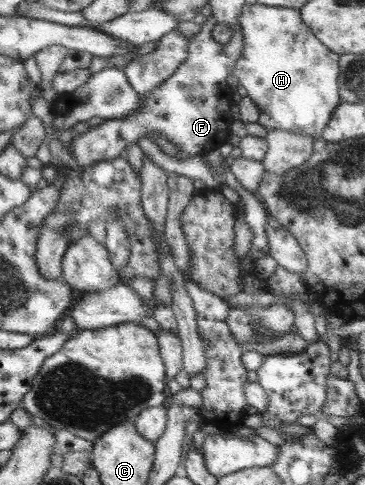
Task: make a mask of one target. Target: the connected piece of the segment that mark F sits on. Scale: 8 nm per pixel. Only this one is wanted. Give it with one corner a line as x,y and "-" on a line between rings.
212,18
203,23
202,30
189,38
189,55
184,64
162,86
141,97
142,108
123,119
107,119
90,127
84,134
75,136
69,155
86,167
104,160
125,156
126,148
142,140
146,134
161,134
177,144
185,156
193,157
203,152
219,149
229,142
232,122
237,118
233,105
235,88
228,86
228,78
242,56
244,37
242,29
234,31
228,43
214,40

